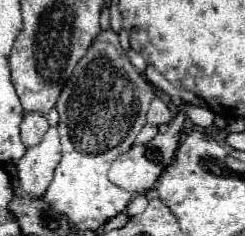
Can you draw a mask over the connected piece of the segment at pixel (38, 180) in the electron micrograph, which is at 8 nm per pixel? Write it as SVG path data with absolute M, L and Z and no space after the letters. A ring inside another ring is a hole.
M49 128L43 140L25 150L25 156L17 162L17 178L21 190L29 196L43 196L53 172L61 160L61 142L55 128Z

